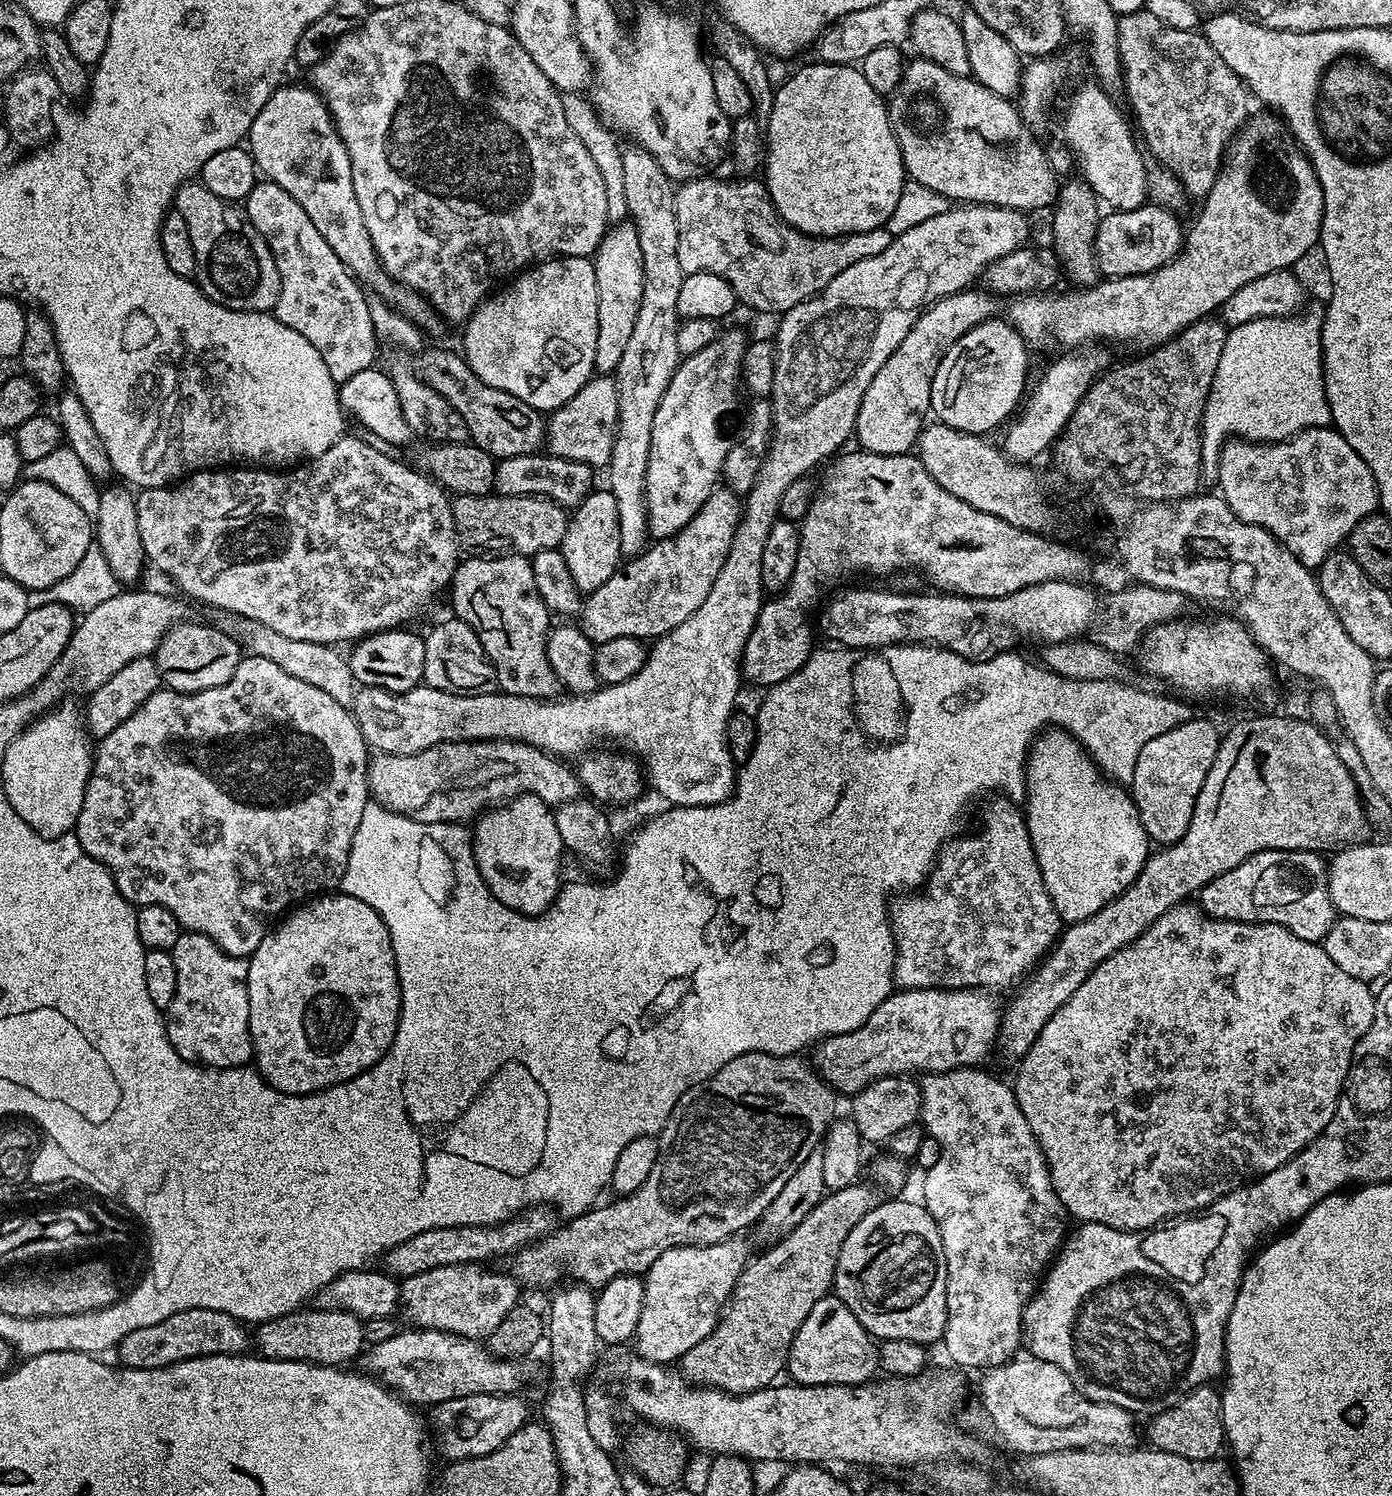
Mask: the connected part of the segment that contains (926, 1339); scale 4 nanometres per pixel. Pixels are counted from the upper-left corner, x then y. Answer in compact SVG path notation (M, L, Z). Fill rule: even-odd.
M900 1198L888 1199L877 1204L874 1210L870 1210L870 1214L866 1214L866 1218L862 1218L862 1222L858 1222L858 1226L854 1226L850 1230L846 1242L842 1242L842 1250L838 1254L838 1262L836 1263L834 1292L835 1295L840 1297L840 1301L852 1311L854 1318L858 1318L858 1322L862 1322L862 1326L868 1331L869 1336L877 1341L909 1340L915 1344L932 1346L935 1340L936 1343L943 1341L944 1331L946 1330L946 1314L948 1313L946 1310L946 1258L942 1250L942 1234L923 1203L916 1201L915 1204L912 1200L896 1200Z

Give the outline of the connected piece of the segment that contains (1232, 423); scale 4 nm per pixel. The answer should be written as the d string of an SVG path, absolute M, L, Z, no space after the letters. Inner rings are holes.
M1319 307L1310 308L1294 316L1258 318L1245 324L1237 324L1229 331L1204 407L1204 419L1200 421L1200 462L1205 481L1212 482L1217 479L1220 452L1229 437L1259 442L1281 441L1298 435L1307 428L1326 428L1332 424L1324 389L1324 359L1320 333L1324 314Z

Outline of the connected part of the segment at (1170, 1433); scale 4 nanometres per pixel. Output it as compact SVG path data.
M1211 1383L1187 1392L1182 1399L1163 1412L1157 1412L1148 1424L1147 1443L1160 1452L1182 1454L1182 1458L1195 1460L1214 1460L1225 1451L1226 1437L1220 1413L1220 1393Z

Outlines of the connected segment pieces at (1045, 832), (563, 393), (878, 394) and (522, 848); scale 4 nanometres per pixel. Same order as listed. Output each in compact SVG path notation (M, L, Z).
M1055 726L1033 741L1026 761L1025 783L1030 842L1056 913L1064 922L1085 920L1090 914L1098 914L1102 906L1129 888L1150 855L1150 841L1132 801L1131 791L1125 785L1105 778L1086 749L1069 732Z
M558 256L541 260L523 269L503 287L481 300L463 325L462 355L470 370L474 370L486 386L506 390L506 394L522 398L526 406L534 406L541 414L551 414L555 408L574 398L574 394L578 394L578 390L582 390L582 386L594 375L594 350L598 346L596 265L587 256Z
M969 286L962 292L955 292L949 296L944 296L941 300L935 300L933 304L927 305L920 317L910 326L910 334L898 342L898 350L882 362L882 370L874 374L874 379L870 381L870 386L866 386L866 394L862 394L862 406L858 406L858 418L856 419L856 431L854 440L863 451L873 452L874 454L908 454L917 447L920 439L920 431L930 416L932 407L932 383L934 374L938 374L940 360L974 326L978 326L984 320L993 319L997 315L997 297L987 290L979 290L976 286Z
M525 794L485 811L474 827L472 853L494 898L523 916L545 912L562 887L560 855L566 852L562 834L558 834L555 811L542 798Z

